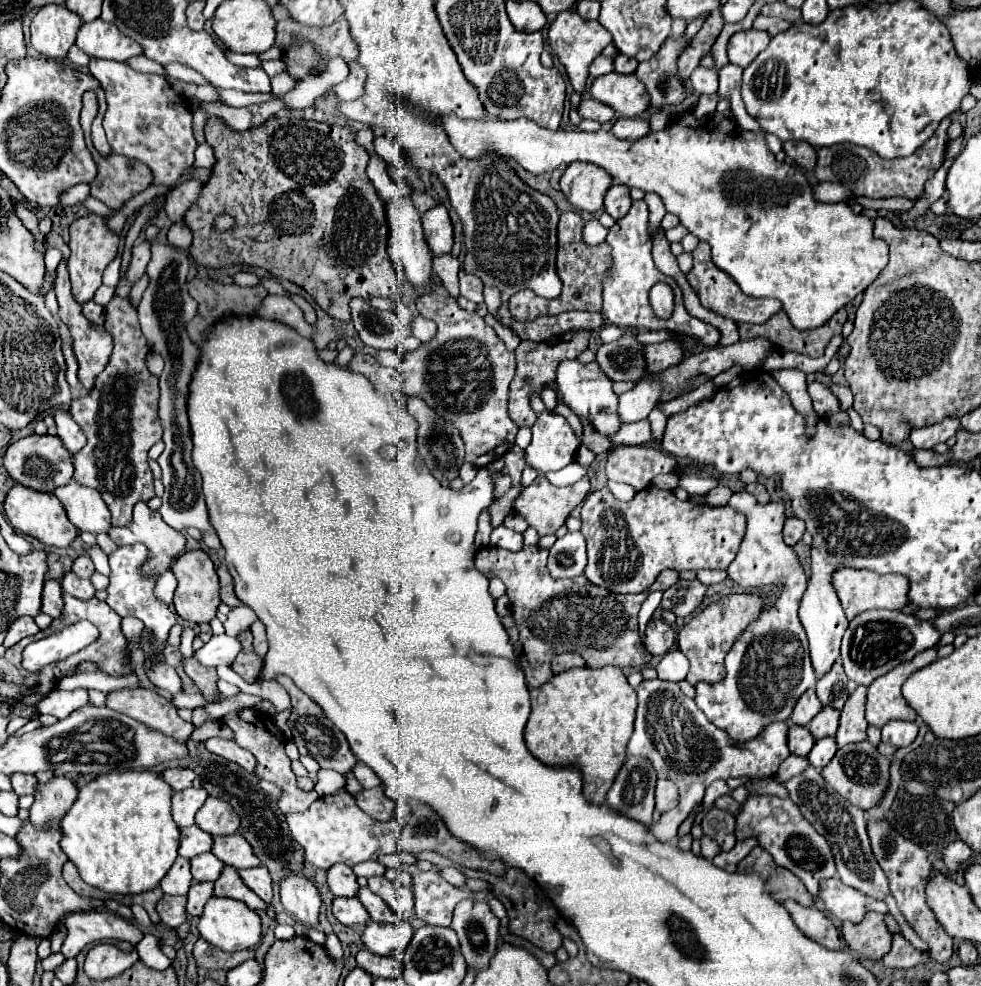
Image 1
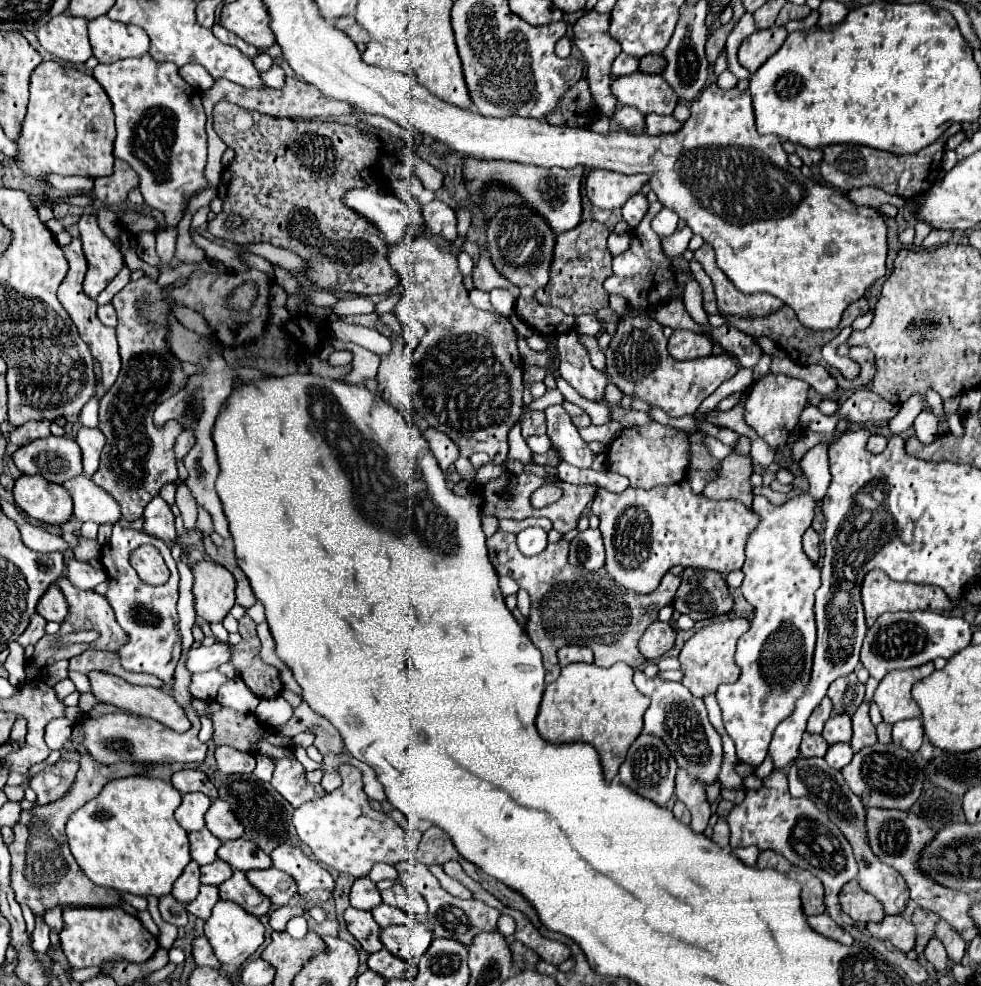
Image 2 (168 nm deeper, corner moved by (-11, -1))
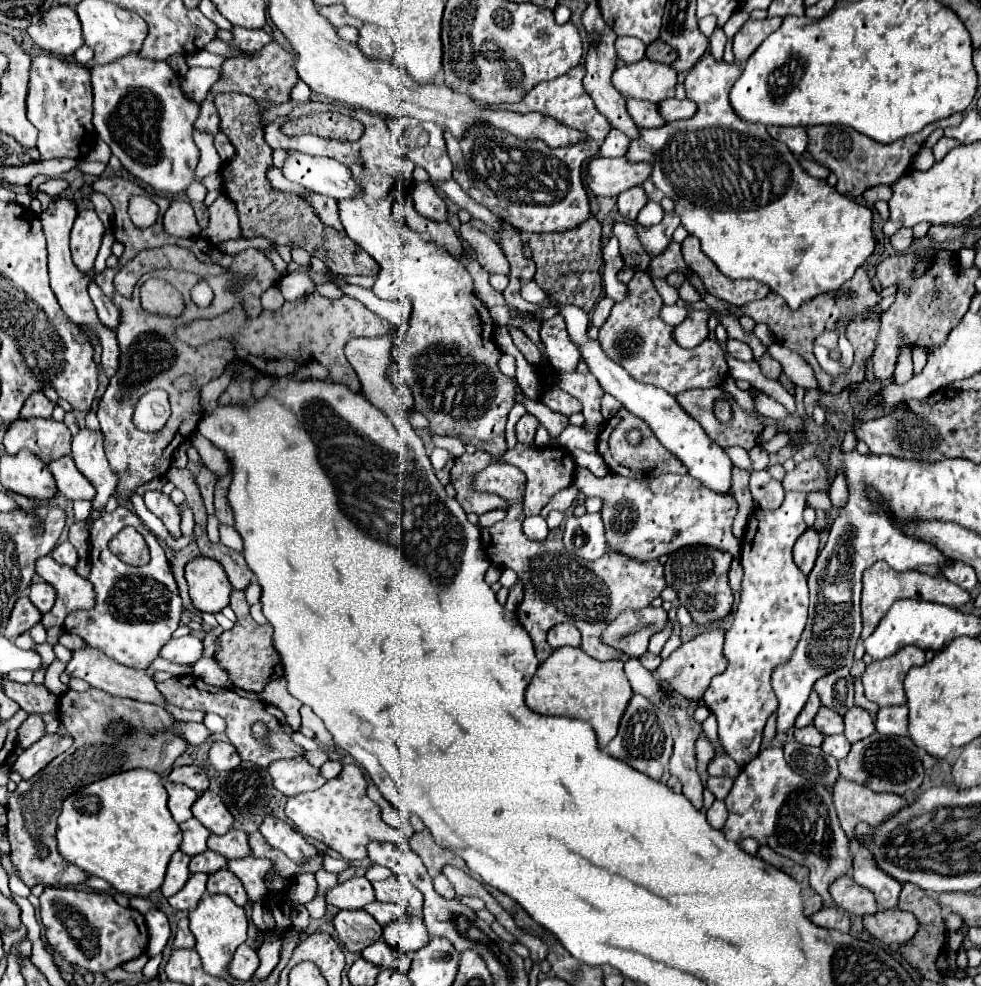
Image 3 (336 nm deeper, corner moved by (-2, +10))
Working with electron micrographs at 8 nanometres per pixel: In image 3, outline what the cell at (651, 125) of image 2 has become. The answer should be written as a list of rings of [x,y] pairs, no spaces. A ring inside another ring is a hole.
[[[668,98],[668,100],[662,100],[658,104],[658,110],[660,110],[660,116],[666,120],[666,122],[674,122],[674,120],[682,120],[682,118],[690,118],[694,116],[696,112],[696,104],[692,100],[676,100],[676,98]]]

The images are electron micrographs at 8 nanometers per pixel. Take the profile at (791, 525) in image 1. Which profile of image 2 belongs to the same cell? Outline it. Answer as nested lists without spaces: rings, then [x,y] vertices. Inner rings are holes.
[[[809,527],[803,535],[803,551],[807,553],[807,557],[817,563],[819,561],[819,535]]]

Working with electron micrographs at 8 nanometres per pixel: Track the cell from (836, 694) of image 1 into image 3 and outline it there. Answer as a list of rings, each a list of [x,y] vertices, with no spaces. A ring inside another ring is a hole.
[[[838,668],[828,676],[822,676],[814,690],[818,692],[822,704],[838,714],[846,714],[854,706],[854,680],[848,668]]]

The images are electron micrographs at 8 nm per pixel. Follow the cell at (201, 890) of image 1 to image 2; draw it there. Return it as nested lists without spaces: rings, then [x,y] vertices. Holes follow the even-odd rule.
[[[201,885],[201,891],[199,891],[197,899],[191,901],[191,903],[187,903],[187,911],[193,913],[199,919],[209,919],[211,909],[213,909],[213,905],[217,901],[219,901],[217,887],[213,887],[213,885]]]

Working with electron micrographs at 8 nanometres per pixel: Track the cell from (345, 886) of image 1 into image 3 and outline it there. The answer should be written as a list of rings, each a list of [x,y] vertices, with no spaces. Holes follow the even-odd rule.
[[[354,876],[336,888],[332,888],[326,894],[326,902],[336,906],[336,908],[346,908],[346,910],[356,910],[364,908],[366,904],[374,902],[374,890],[372,884],[364,876]]]

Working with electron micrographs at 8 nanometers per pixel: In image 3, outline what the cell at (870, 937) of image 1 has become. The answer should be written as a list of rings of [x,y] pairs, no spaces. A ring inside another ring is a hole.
[[[882,910],[864,916],[864,928],[880,942],[888,946],[900,946],[916,934],[918,920],[904,910]]]

